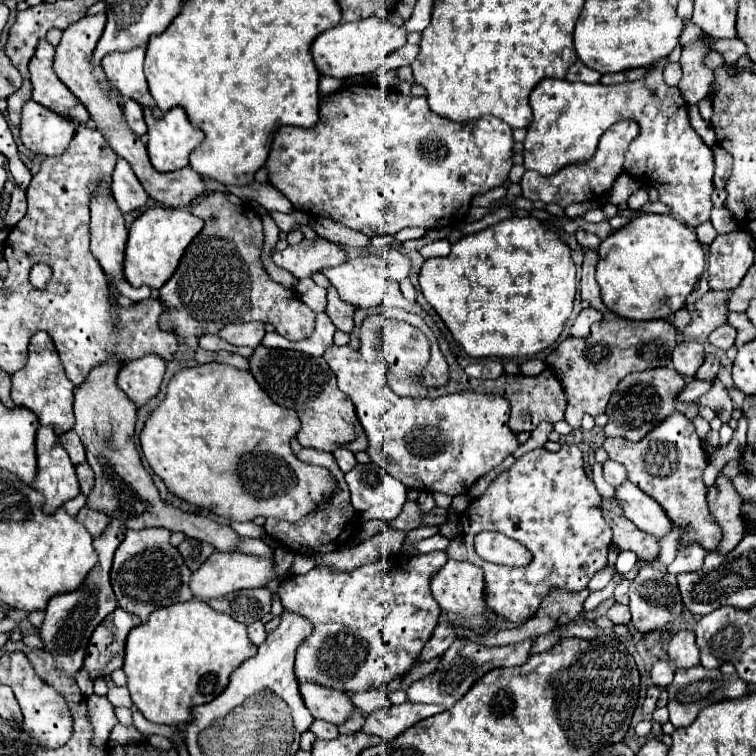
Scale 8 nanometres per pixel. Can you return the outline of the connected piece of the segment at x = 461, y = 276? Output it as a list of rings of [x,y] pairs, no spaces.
[[[511,217],[479,233],[461,237],[447,257],[427,259],[419,271],[427,303],[439,313],[469,357],[533,357],[561,335],[573,309],[575,263],[571,249],[533,217]]]

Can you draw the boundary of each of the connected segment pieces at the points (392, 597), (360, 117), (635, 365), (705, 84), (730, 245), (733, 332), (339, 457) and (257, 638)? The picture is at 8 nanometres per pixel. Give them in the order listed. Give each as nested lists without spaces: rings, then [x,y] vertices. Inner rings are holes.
[[[445,551],[425,555],[397,553],[363,565],[351,573],[333,573],[325,567],[315,567],[307,575],[285,579],[279,587],[283,609],[299,613],[313,623],[313,633],[297,647],[295,675],[299,681],[315,681],[339,691],[369,691],[371,687],[387,685],[395,677],[405,675],[421,655],[433,627],[439,621],[441,609],[429,591],[431,577],[447,563]]]
[[[351,85],[345,87],[337,93],[325,95],[321,101],[321,109],[319,109],[319,121],[313,129],[301,129],[301,127],[281,127],[273,139],[271,145],[271,153],[267,159],[267,171],[269,171],[269,181],[273,187],[277,187],[291,203],[295,209],[311,215],[311,217],[329,217],[337,223],[343,223],[349,229],[361,231],[367,237],[375,237],[375,235],[395,235],[397,231],[417,225],[423,229],[435,229],[435,227],[443,227],[449,223],[457,223],[465,217],[465,211],[471,205],[471,197],[475,193],[485,193],[497,185],[503,185],[503,181],[507,179],[509,171],[513,167],[513,131],[509,125],[505,125],[501,119],[497,117],[485,117],[473,123],[455,123],[455,121],[447,121],[439,115],[435,115],[425,97],[415,97],[415,95],[403,95],[395,89],[383,89],[377,85]]]
[[[603,319],[593,323],[591,333],[583,339],[567,337],[555,351],[545,357],[547,367],[557,375],[567,395],[565,421],[573,427],[581,427],[583,415],[601,415],[607,407],[611,393],[617,383],[635,371],[647,371],[665,367],[671,361],[671,351],[677,345],[677,329],[667,319],[657,321],[625,321],[625,319]],[[619,335],[619,345],[617,345]]]
[[[697,41],[697,43],[685,45],[683,53],[681,53],[679,63],[683,69],[683,77],[677,87],[681,91],[681,97],[689,105],[695,105],[709,95],[709,89],[713,83],[713,71],[703,65],[703,57],[707,51],[709,51],[709,47],[705,43]]]
[[[731,231],[725,235],[717,235],[715,241],[709,245],[707,257],[711,289],[735,289],[753,265],[753,255],[753,237],[747,235],[747,231]]]
[[[725,323],[725,325],[717,327],[717,329],[709,335],[709,341],[711,341],[717,349],[727,351],[727,349],[733,345],[735,337],[737,337],[737,329],[735,329],[731,323]]]
[[[341,447],[341,449],[337,449],[337,451],[333,451],[333,457],[335,457],[335,461],[337,461],[337,465],[341,467],[341,471],[343,473],[347,473],[347,471],[351,471],[353,467],[355,467],[355,457],[353,457],[353,453],[349,451],[349,449],[345,449],[345,447]]]
[[[261,621],[251,623],[251,625],[247,627],[247,631],[249,631],[249,639],[251,639],[255,645],[261,645],[261,643],[265,641],[265,637],[267,637],[267,631],[265,631],[265,627],[263,627]]]

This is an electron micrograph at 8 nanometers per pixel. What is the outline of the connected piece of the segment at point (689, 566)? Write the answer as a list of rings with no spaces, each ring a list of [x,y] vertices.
[[[689,543],[685,549],[681,549],[675,557],[675,561],[667,567],[669,573],[679,575],[679,573],[691,573],[701,569],[703,559],[705,559],[705,549],[699,543]]]

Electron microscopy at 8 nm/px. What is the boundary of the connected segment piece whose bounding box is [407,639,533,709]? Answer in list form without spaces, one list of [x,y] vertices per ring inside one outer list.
[[[457,639],[441,657],[439,657],[439,665],[437,669],[415,681],[409,689],[407,689],[407,699],[413,703],[437,703],[443,707],[453,707],[455,701],[459,701],[469,689],[471,685],[481,679],[487,671],[493,671],[497,667],[517,667],[517,665],[525,665],[529,655],[531,655],[531,645],[533,639],[525,639],[521,643],[515,645],[501,645],[501,647],[487,647],[483,643],[473,643],[473,641],[465,641],[465,639]]]

